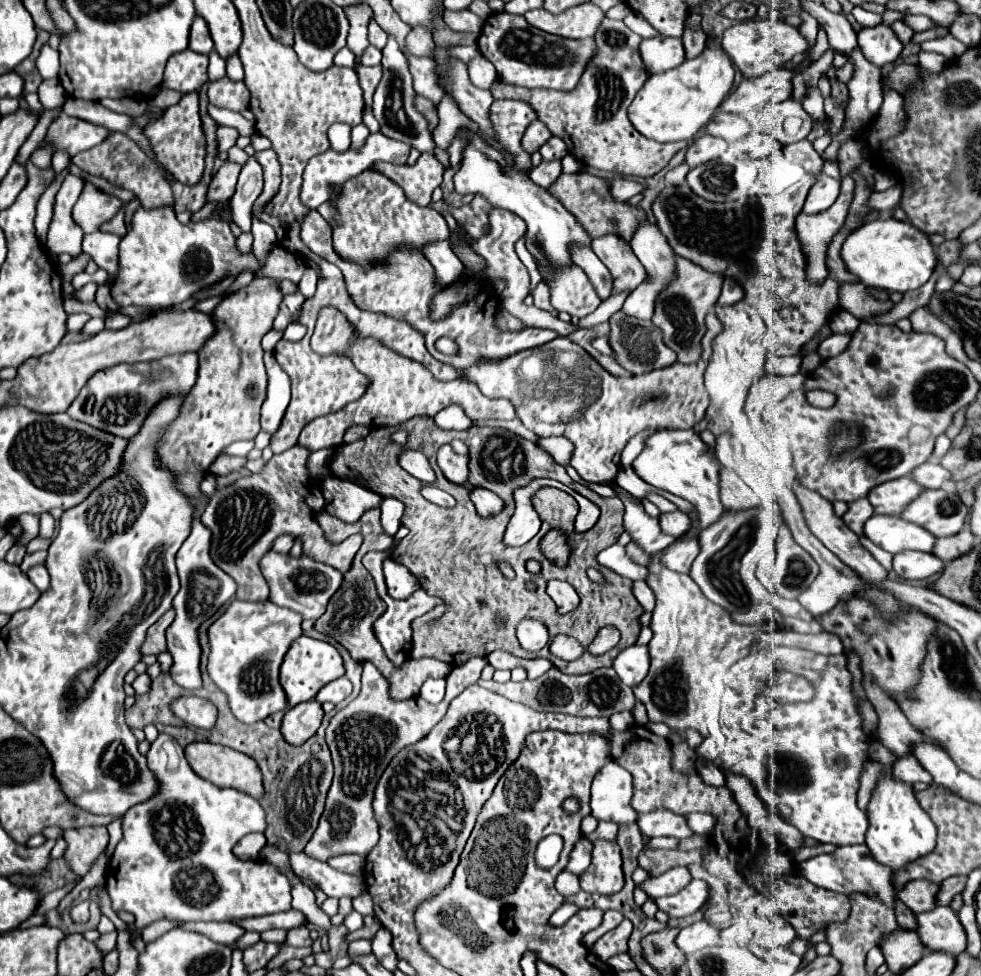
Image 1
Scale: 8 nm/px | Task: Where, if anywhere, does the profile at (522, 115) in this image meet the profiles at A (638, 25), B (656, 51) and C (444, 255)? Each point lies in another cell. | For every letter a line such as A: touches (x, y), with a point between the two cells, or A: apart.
A: apart
B: apart
C: apart

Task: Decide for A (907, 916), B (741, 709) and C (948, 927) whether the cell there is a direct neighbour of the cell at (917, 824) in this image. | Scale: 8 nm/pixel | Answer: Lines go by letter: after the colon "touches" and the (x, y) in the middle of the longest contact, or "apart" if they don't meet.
A: apart
B: touches (867, 826)
C: apart

